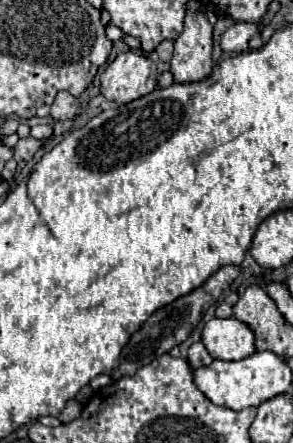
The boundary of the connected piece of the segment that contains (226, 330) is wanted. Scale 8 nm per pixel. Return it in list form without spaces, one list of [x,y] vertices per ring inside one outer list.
[[[212,318],[202,330],[202,342],[212,358],[242,360],[256,352],[254,332],[236,318]]]

